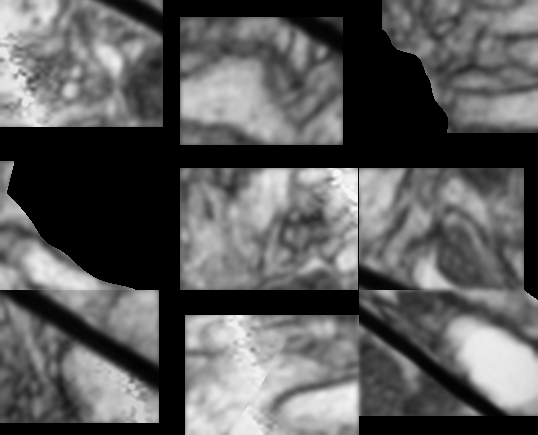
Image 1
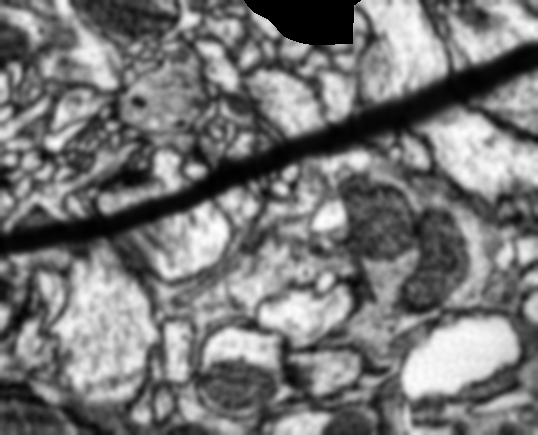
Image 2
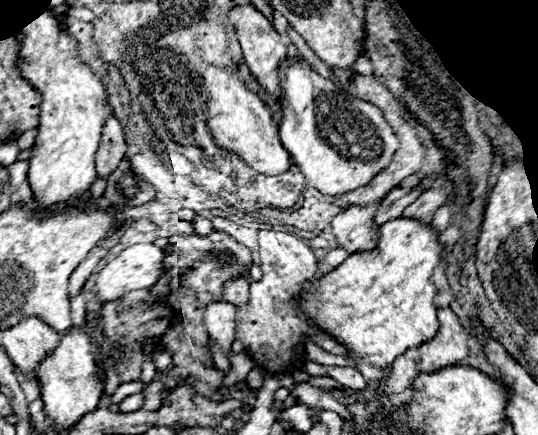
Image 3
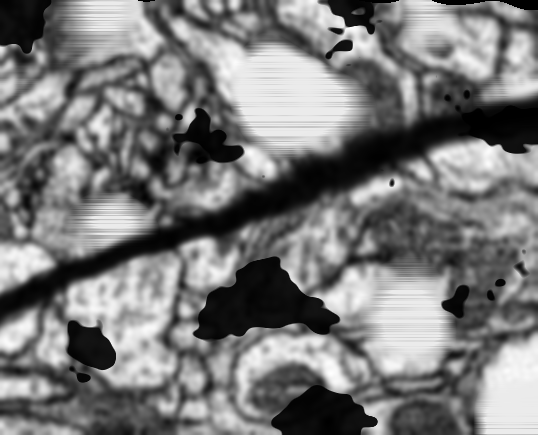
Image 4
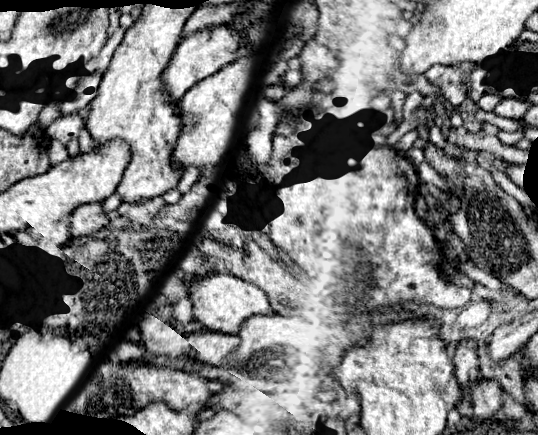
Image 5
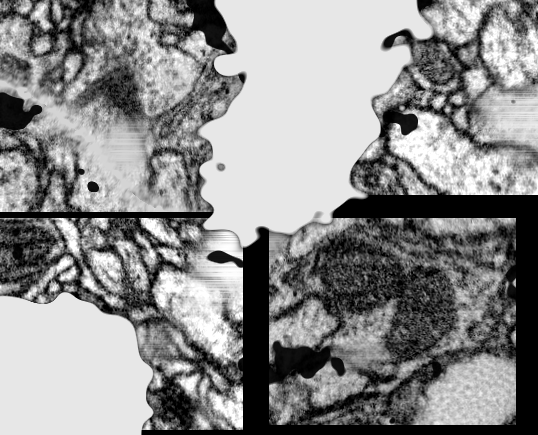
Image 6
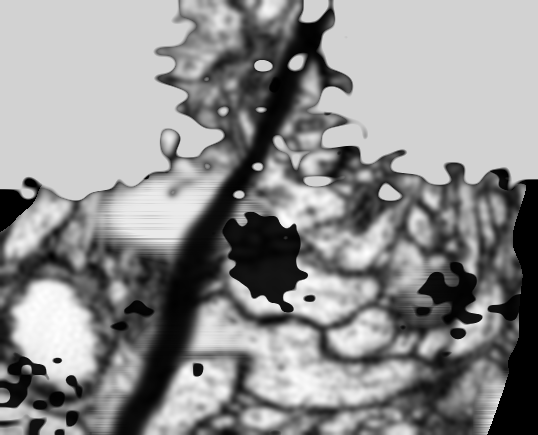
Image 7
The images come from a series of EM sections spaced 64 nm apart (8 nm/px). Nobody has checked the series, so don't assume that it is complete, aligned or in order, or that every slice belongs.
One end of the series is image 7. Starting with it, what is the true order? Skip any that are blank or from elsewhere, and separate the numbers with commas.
7, 5, 1, 2, 6, 3, 4

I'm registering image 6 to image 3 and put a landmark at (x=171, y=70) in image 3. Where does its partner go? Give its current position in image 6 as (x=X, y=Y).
(x=374, y=281)

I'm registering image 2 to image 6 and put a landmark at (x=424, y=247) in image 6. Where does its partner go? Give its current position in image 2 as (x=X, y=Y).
(x=439, y=181)

